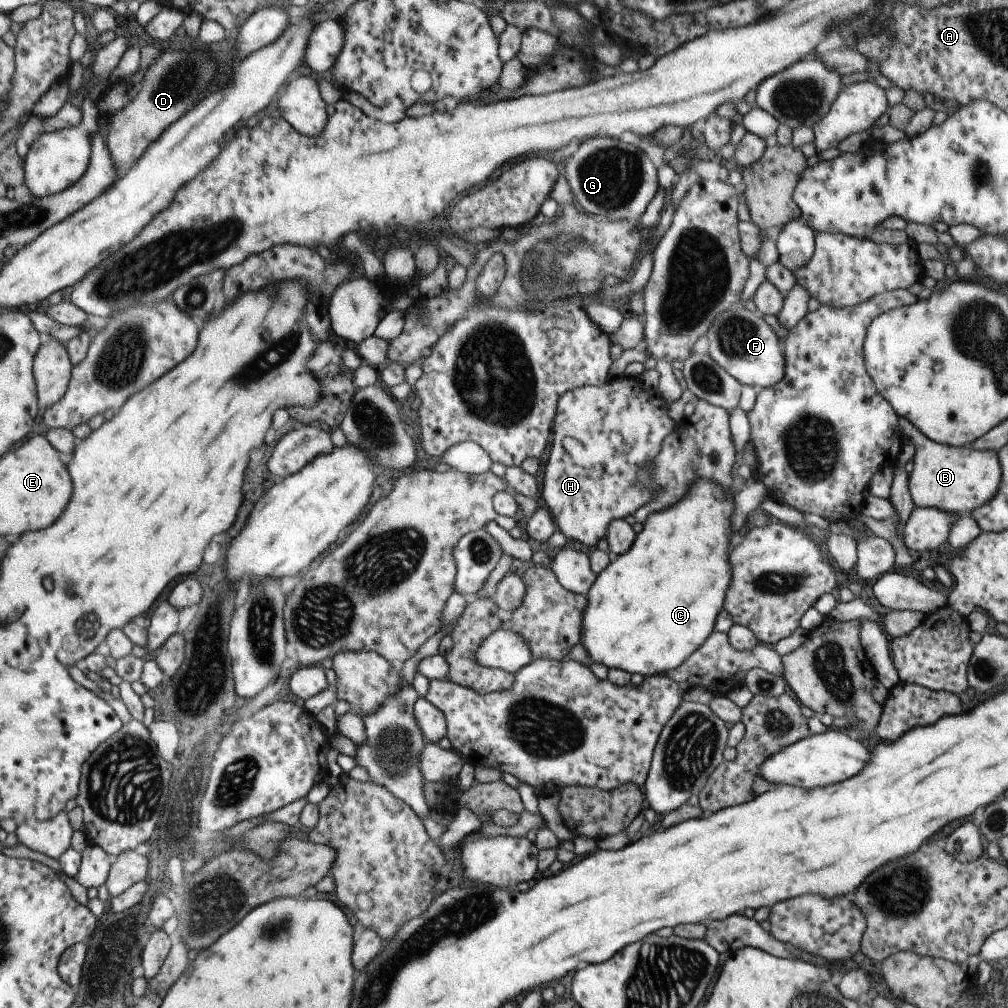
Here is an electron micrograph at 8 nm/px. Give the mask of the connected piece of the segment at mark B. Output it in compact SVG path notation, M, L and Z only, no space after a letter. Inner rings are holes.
M898 417L898 426L900 429L900 433L907 437L907 441L911 446L913 446L913 450L915 454L913 454L913 471L908 475L908 492L911 496L913 505L915 507L926 507L926 508L935 508L942 509L943 511L947 511L951 514L956 514L957 516L963 516L964 514L971 513L975 508L981 507L983 504L986 504L998 490L1001 470L998 464L997 454L993 450L982 450L982 449L973 449L971 446L963 446L963 447L949 447L946 445L941 445L931 440L928 440L923 434L920 434L907 420Z

